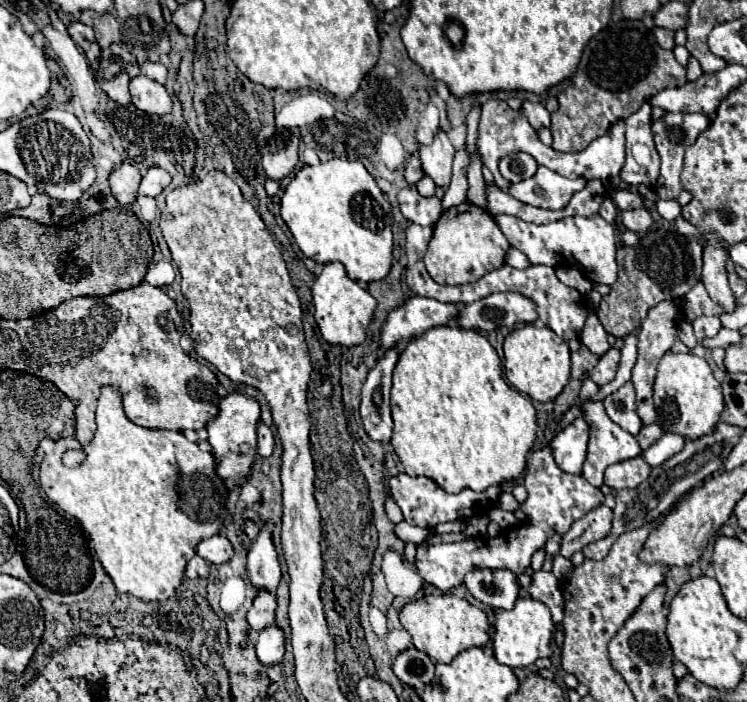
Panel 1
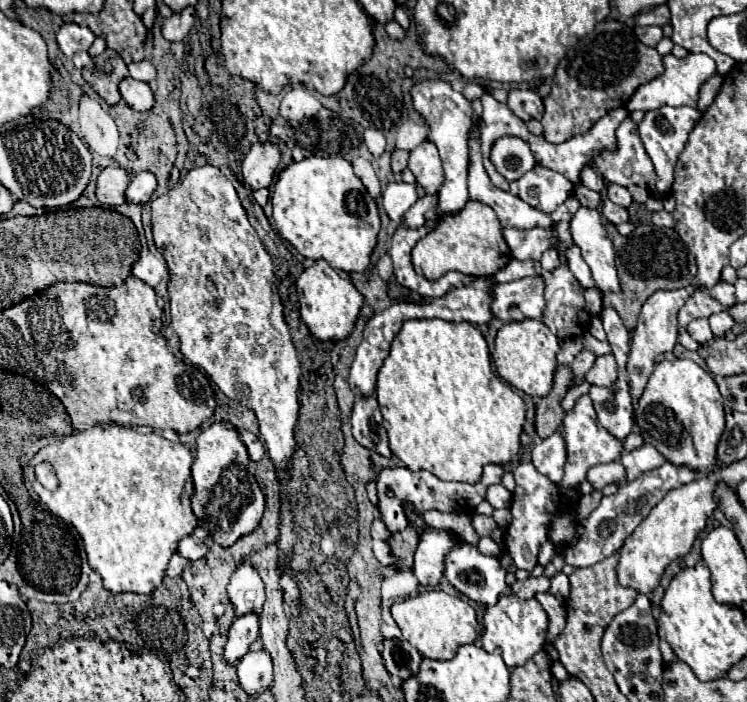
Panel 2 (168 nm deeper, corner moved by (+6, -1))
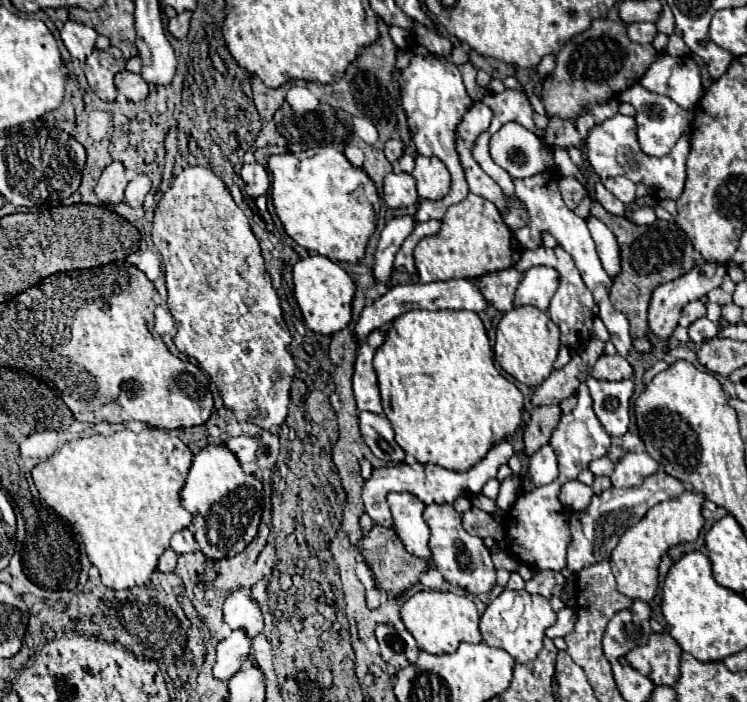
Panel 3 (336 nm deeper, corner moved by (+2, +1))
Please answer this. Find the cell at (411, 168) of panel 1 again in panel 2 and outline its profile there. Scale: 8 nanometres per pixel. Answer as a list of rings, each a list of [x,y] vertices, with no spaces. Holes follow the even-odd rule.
[[[395,150],[391,156],[391,168],[395,172],[395,176],[399,176],[405,168],[407,168],[407,160],[409,160],[409,152],[405,150]]]

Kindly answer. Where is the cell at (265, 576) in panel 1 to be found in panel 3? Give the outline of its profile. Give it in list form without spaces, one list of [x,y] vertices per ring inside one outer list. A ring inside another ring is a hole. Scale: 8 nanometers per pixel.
[[[247,588],[235,590],[225,600],[223,620],[231,630],[245,630],[249,638],[255,638],[263,630],[263,614]]]

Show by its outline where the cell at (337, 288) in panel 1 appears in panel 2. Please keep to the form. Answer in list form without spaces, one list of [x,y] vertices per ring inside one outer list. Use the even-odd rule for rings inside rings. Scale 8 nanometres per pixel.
[[[317,260],[311,268],[303,270],[297,278],[297,294],[299,294],[299,312],[303,322],[309,326],[311,334],[323,342],[327,340],[345,340],[357,322],[359,310],[365,304],[363,294],[353,286],[353,282],[339,272],[335,272],[325,260]]]

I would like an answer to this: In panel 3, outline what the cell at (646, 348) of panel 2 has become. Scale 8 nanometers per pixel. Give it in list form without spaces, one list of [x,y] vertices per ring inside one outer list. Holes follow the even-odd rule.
[[[701,262],[701,264],[693,266],[693,270],[689,270],[689,274],[683,274],[681,278],[675,278],[675,280],[669,280],[669,282],[657,286],[657,290],[653,290],[653,298],[651,298],[651,304],[649,304],[651,334],[655,334],[661,340],[667,340],[677,326],[677,320],[681,316],[683,306],[691,300],[701,300],[713,288],[719,288],[725,274],[727,274],[727,264],[725,262]]]

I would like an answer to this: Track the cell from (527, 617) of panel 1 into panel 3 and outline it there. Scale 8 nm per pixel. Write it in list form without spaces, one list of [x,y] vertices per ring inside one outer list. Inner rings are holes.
[[[503,590],[497,598],[493,598],[487,604],[481,616],[479,628],[485,644],[507,650],[515,658],[515,662],[531,662],[533,658],[537,658],[543,646],[545,628],[555,624],[555,620],[557,620],[557,614],[549,606],[547,598],[539,594],[529,594],[527,590],[519,590],[519,592]]]

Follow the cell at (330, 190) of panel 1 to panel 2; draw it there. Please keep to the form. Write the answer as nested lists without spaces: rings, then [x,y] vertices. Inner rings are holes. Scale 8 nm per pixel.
[[[311,156],[289,164],[271,192],[273,220],[279,234],[311,260],[327,260],[339,272],[365,272],[377,244],[379,214],[353,166],[341,156]]]

